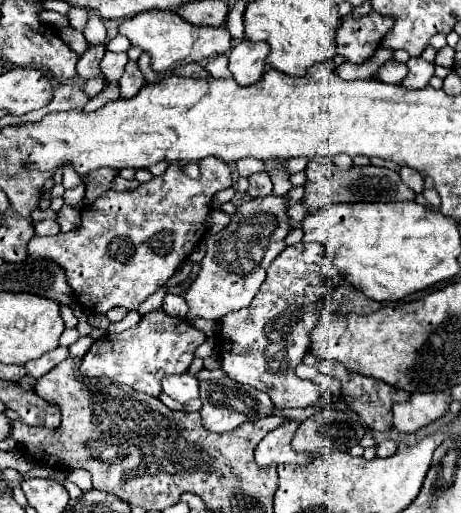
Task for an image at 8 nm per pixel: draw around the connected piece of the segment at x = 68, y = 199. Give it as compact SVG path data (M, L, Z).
M81 183L81 185L75 187L75 189L67 189L65 195L63 195L65 203L67 203L67 205L73 205L73 207L77 207L77 209L81 207L83 197L85 197L85 183Z

